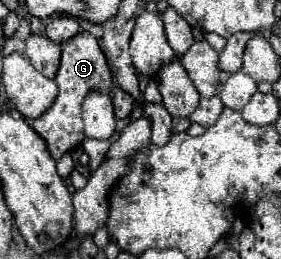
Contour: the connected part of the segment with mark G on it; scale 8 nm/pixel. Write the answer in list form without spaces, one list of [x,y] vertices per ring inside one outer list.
[[[78,32],[76,36],[72,36],[70,40],[62,44],[62,62],[56,74],[56,84],[60,88],[58,98],[42,116],[38,116],[32,122],[32,128],[46,140],[48,150],[54,156],[54,160],[60,160],[66,152],[80,146],[80,142],[84,140],[84,126],[82,126],[82,116],[80,116],[84,98],[92,90],[108,94],[112,86],[112,72],[108,68],[108,60],[98,40],[92,34]]]

